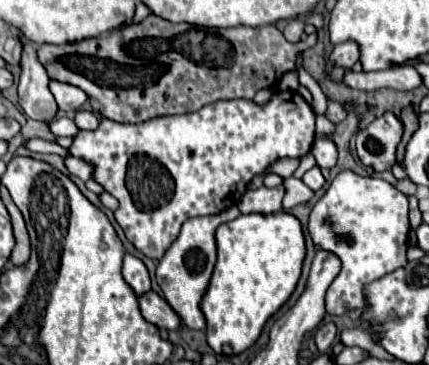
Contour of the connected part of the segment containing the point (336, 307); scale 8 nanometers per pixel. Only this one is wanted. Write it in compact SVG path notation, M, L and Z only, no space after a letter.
M340 172L326 194L314 204L310 222L308 222L310 236L318 248L326 248L342 260L342 272L336 276L334 284L330 286L330 292L326 292L326 310L328 314L346 314L354 308L364 308L362 300L362 288L388 272L394 272L396 268L402 268L406 260L406 248L408 248L408 198L396 190L392 184L380 178L372 176L358 176L354 172Z

